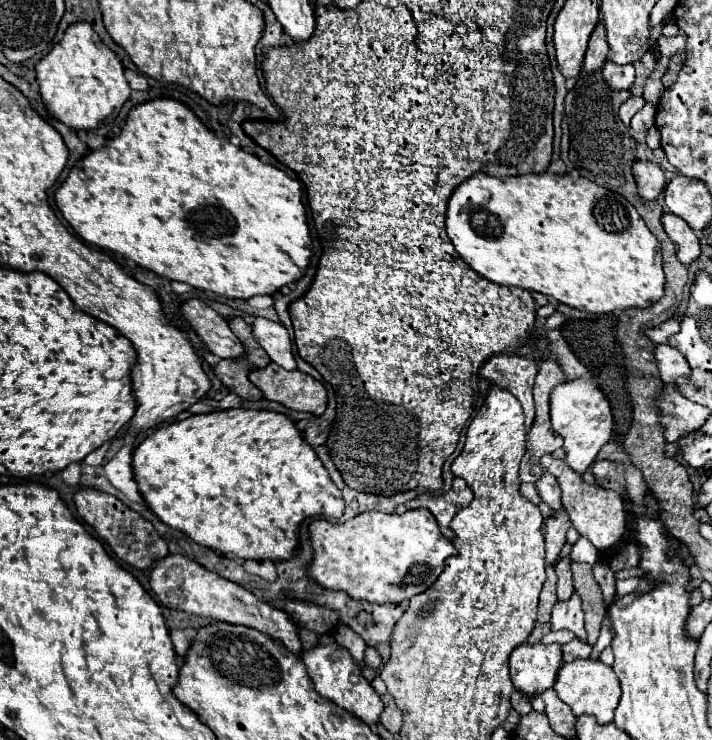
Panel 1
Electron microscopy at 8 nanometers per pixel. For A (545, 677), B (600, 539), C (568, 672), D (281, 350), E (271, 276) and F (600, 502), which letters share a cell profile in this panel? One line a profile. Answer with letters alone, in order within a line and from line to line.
A
B F
C
D
E

